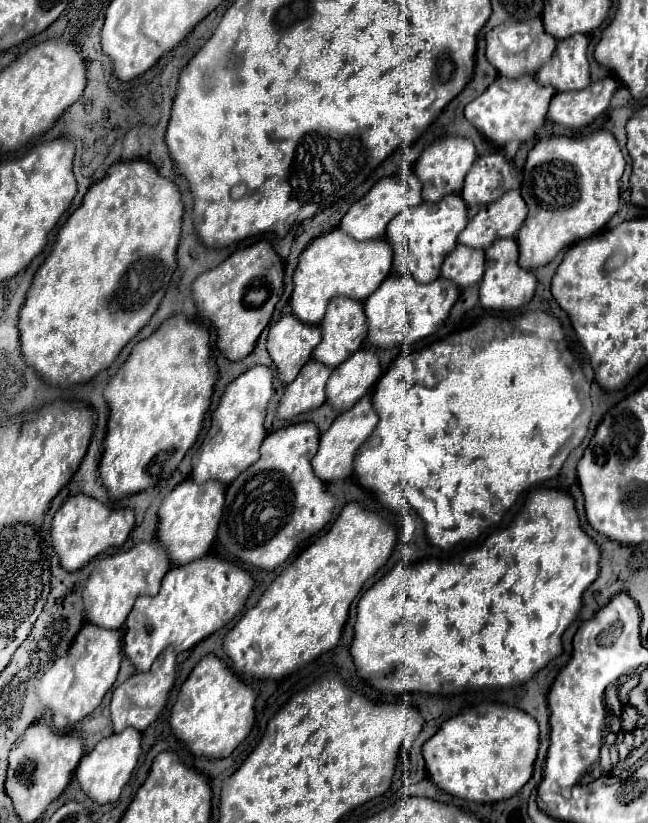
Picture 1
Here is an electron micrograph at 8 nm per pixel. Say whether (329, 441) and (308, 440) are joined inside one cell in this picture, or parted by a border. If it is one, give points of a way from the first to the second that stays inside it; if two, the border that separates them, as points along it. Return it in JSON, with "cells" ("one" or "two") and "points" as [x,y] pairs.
{"cells":"two","points":[[321,433],[319,448],[316,455],[312,458],[311,465],[314,474],[322,482],[327,483]]}

